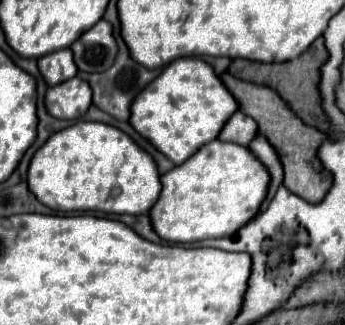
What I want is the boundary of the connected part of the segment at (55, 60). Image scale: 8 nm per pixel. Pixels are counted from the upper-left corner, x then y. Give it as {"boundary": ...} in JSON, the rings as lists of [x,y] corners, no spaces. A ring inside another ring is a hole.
{"boundary":[[[61,49],[59,53],[49,53],[37,61],[41,75],[47,85],[59,85],[59,81],[67,81],[67,77],[75,77],[75,61],[71,57],[71,49]]]}

